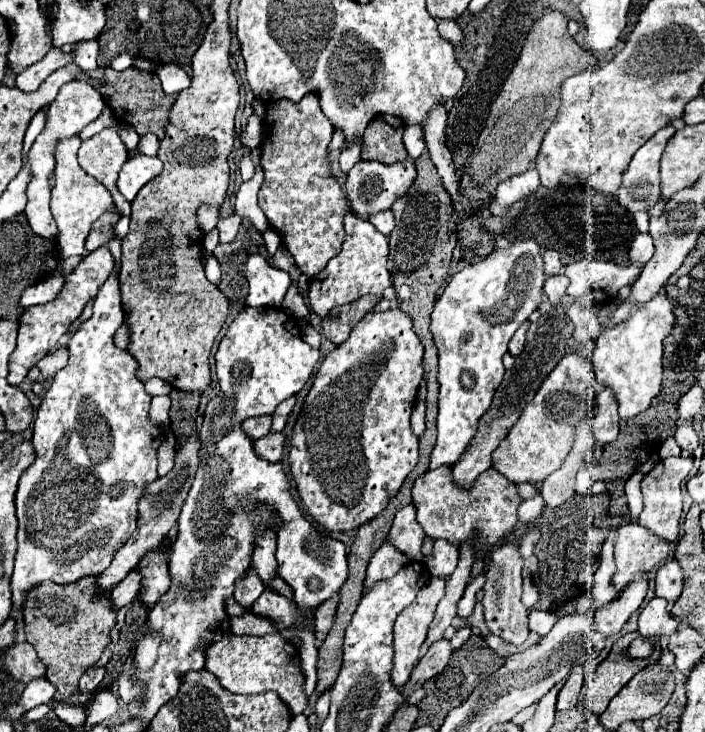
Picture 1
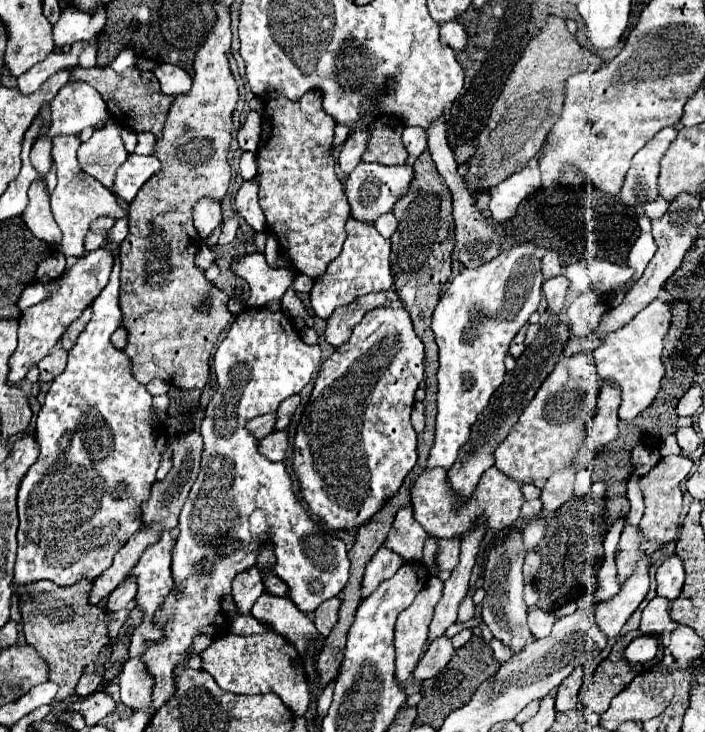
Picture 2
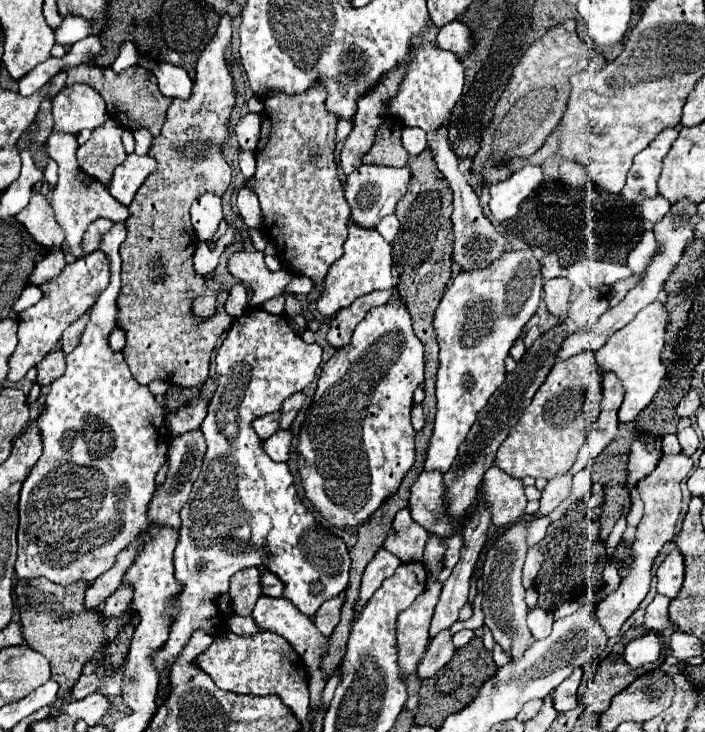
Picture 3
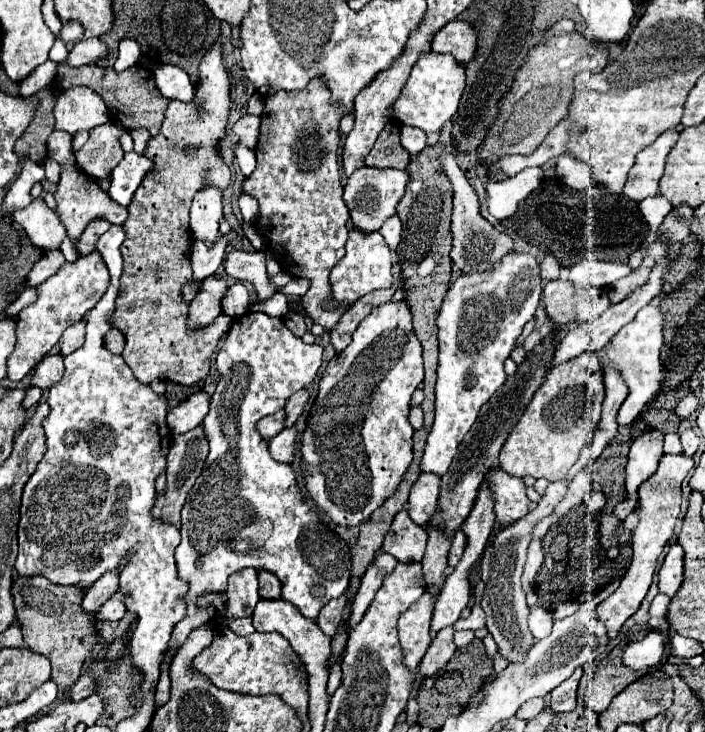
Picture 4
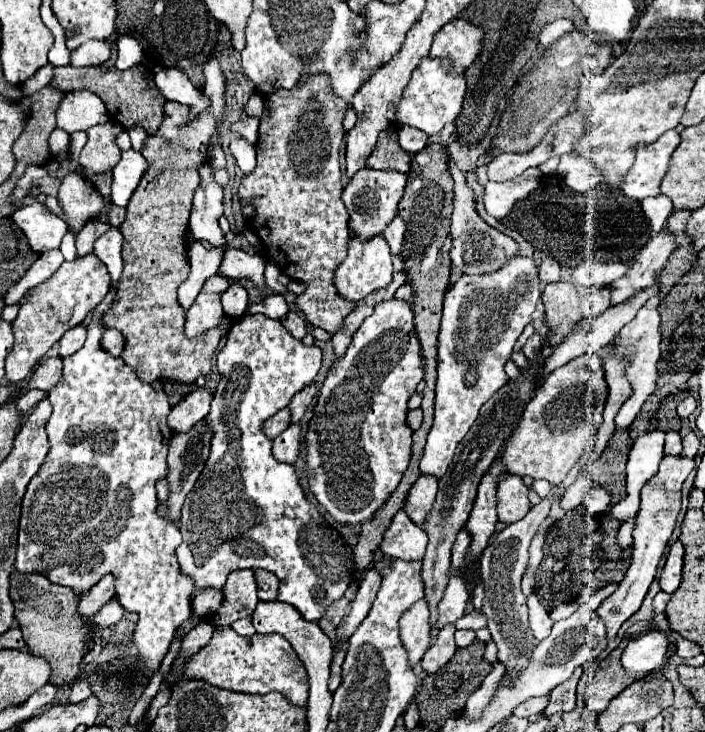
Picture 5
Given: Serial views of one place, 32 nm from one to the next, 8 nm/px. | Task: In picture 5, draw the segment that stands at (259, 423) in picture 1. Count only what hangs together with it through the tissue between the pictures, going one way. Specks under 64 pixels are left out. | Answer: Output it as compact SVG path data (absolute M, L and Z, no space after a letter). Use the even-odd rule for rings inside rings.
M284 408L280 412L276 412L270 420L266 420L266 436L268 438L276 438L278 434L282 434L286 428L290 426L290 408Z

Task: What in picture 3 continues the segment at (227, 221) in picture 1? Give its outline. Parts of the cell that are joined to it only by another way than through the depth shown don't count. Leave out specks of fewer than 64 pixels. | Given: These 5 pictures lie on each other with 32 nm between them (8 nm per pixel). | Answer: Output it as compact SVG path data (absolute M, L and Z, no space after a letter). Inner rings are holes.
M230 224L230 226L228 226L228 232L226 232L224 236L220 236L212 248L205 242L199 241L196 244L193 264L194 272L196 272L198 276L206 276L206 274L210 274L210 272L216 270L218 260L220 260L224 248L232 242L232 234L234 234L234 226Z

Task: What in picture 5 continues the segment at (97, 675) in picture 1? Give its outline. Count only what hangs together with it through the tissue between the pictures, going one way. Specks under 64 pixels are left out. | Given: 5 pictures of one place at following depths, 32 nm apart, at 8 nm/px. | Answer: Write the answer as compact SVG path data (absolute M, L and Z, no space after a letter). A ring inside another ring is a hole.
M80 678L80 680L76 680L76 682L72 684L68 702L70 702L70 704L78 704L78 702L86 700L90 694L92 694L92 692L90 692L90 684L88 684L88 680L86 680L86 678Z

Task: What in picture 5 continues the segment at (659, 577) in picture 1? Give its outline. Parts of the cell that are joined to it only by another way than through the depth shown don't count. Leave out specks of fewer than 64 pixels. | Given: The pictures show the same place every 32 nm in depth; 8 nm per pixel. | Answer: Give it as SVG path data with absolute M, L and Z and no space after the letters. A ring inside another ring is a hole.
M676 540L670 546L670 554L666 558L666 564L664 564L664 570L662 570L662 576L660 576L660 588L668 594L672 594L682 580L682 556L684 556L682 542Z

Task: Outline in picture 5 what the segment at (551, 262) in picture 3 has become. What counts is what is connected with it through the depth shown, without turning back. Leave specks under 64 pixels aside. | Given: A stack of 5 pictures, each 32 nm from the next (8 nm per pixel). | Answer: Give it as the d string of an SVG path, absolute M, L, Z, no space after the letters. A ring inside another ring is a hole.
M546 258L540 266L538 266L538 276L542 284L550 284L550 282L558 282L560 280L560 266L554 258Z

